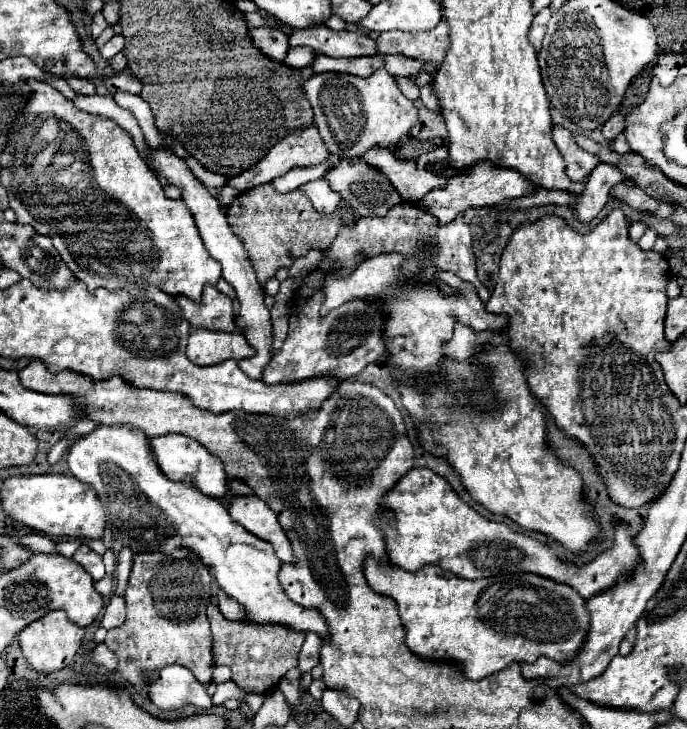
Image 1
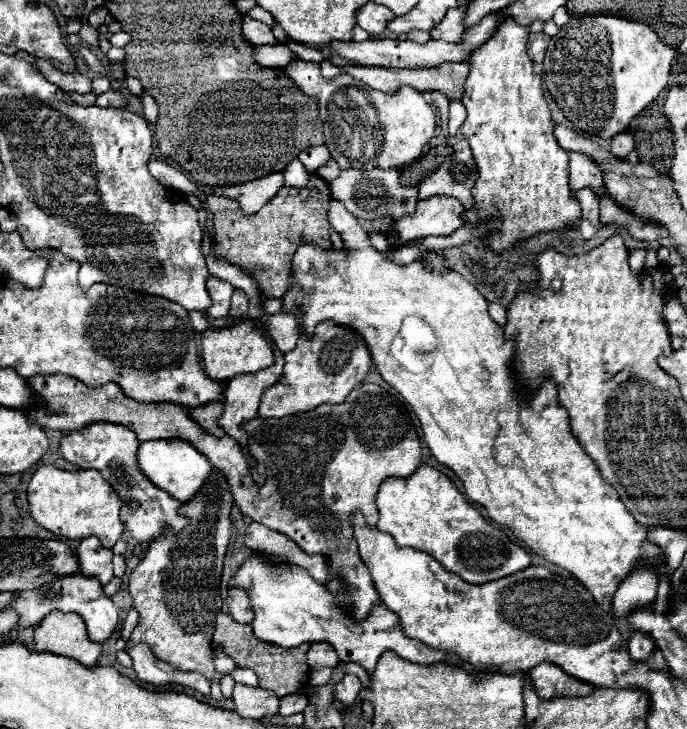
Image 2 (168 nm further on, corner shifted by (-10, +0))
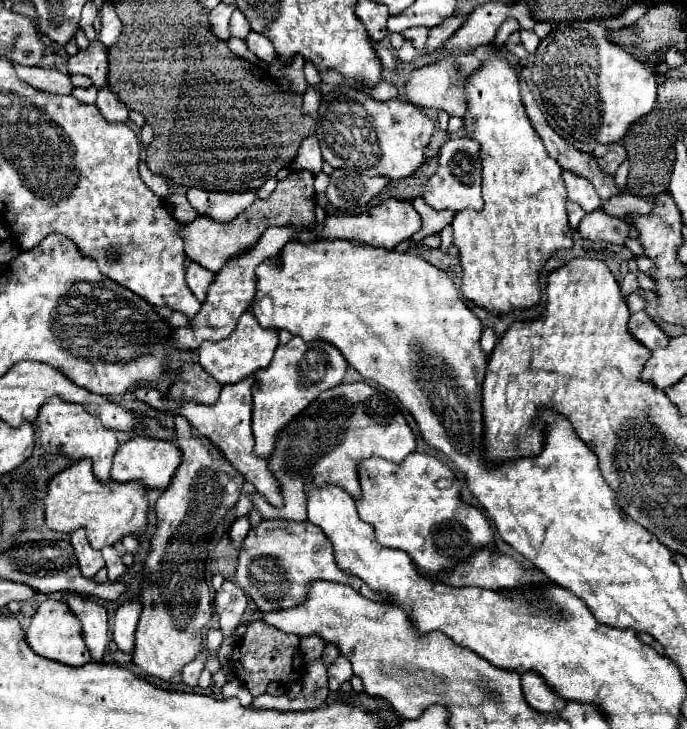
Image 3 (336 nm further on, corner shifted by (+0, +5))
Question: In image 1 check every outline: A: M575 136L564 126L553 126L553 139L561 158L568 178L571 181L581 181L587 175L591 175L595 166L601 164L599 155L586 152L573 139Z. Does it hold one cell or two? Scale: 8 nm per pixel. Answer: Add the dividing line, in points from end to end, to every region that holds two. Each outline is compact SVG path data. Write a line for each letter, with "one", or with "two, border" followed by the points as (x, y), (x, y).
A: one

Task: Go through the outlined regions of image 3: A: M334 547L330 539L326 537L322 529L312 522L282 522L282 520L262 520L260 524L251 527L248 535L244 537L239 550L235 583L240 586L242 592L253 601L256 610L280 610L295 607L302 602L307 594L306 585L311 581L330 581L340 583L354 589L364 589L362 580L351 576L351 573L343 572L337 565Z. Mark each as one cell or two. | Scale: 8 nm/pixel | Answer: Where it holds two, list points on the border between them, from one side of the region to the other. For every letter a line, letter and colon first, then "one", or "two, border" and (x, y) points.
A: one

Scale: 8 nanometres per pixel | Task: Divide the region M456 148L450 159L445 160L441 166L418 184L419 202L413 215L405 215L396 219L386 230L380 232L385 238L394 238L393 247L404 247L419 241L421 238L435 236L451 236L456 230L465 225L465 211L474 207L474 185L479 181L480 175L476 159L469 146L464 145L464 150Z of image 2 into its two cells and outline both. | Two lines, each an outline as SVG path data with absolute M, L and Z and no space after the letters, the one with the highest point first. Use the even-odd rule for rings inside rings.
M464 145L464 150L459 148L431 176L420 181L417 187L419 200L446 196L455 198L455 201L464 206L465 211L472 210L475 203L472 192L480 178L478 165L469 146Z
M433 196L419 200L413 215L396 219L380 232L385 238L394 238L393 247L404 247L421 238L451 236L465 225L465 208L455 198Z

